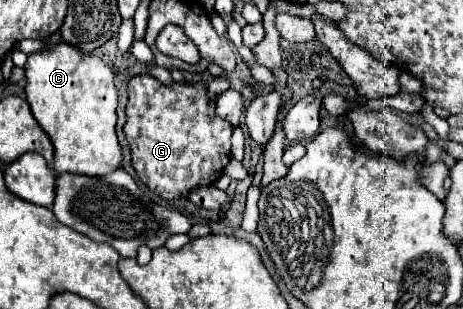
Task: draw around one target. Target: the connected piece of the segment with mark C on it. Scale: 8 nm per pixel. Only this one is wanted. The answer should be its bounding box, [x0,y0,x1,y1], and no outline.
[25,44,123,176]

